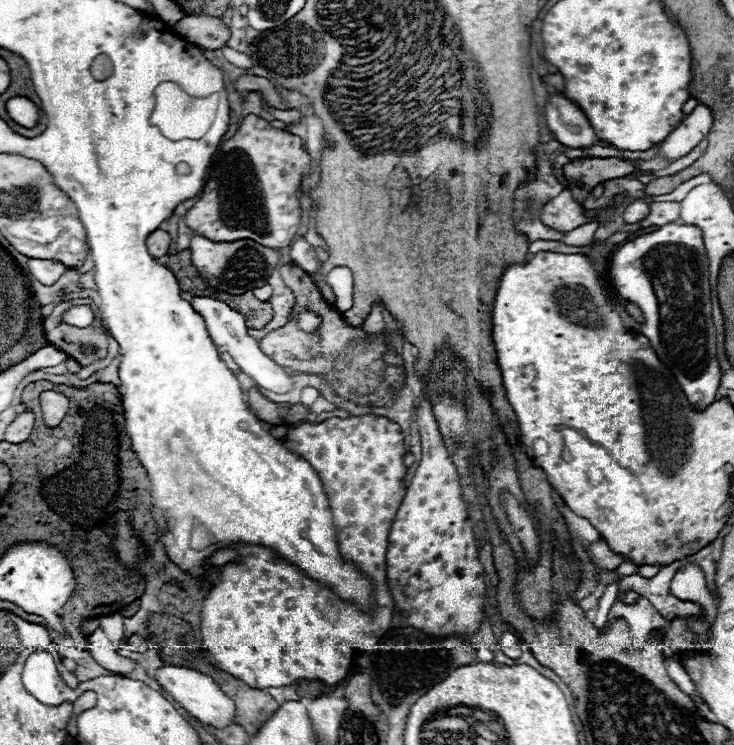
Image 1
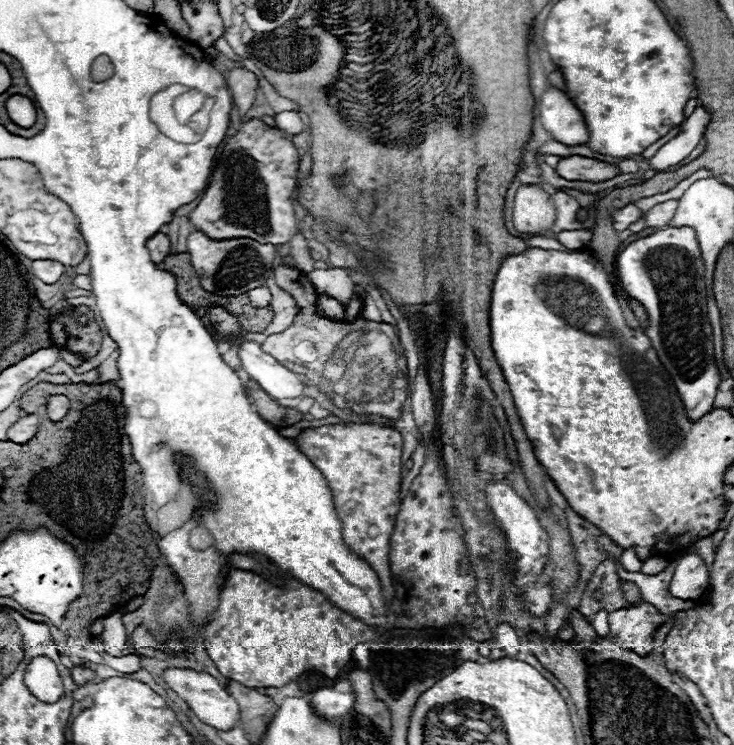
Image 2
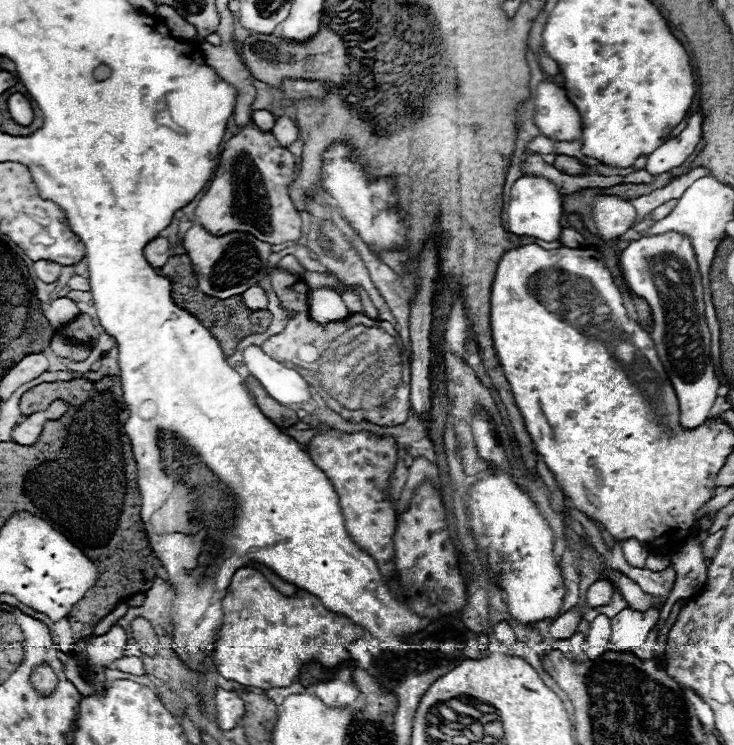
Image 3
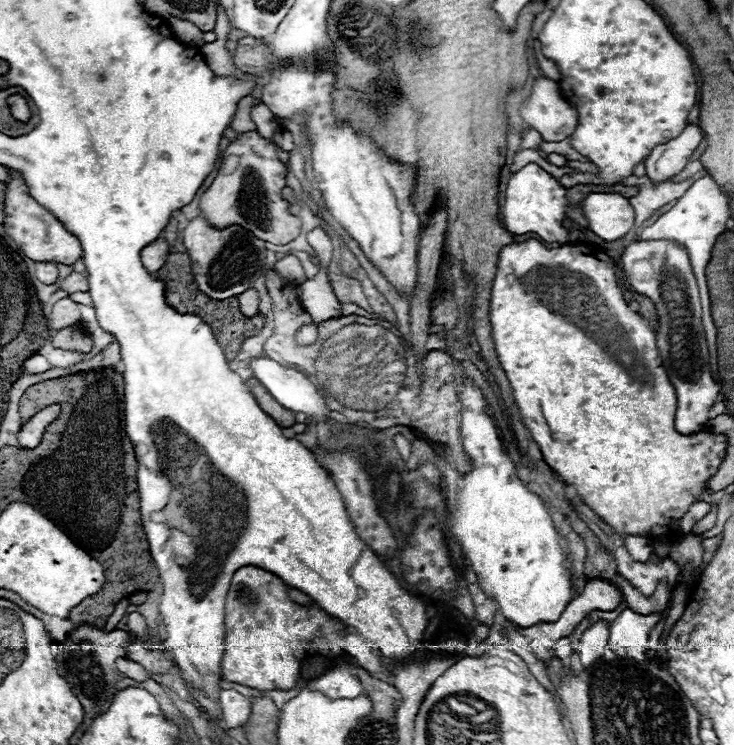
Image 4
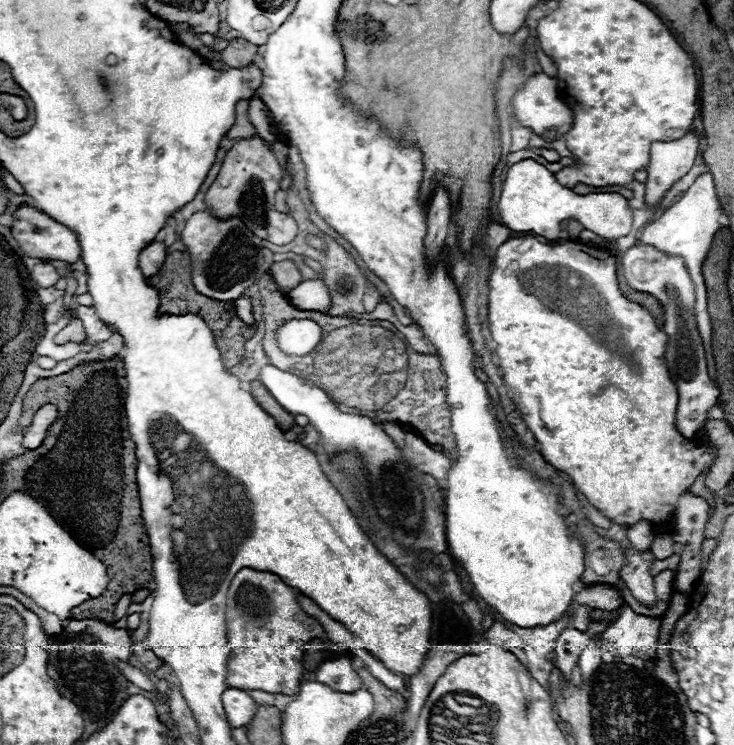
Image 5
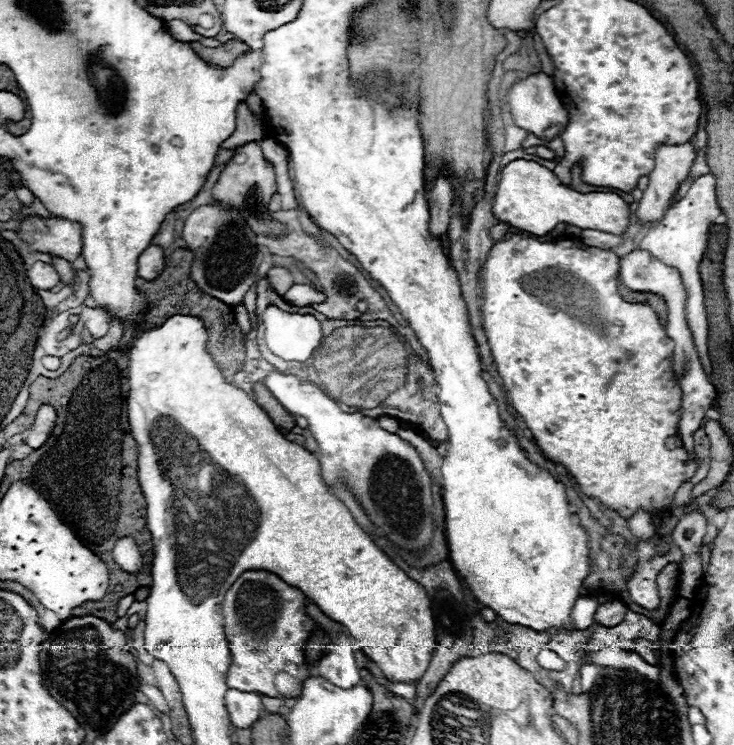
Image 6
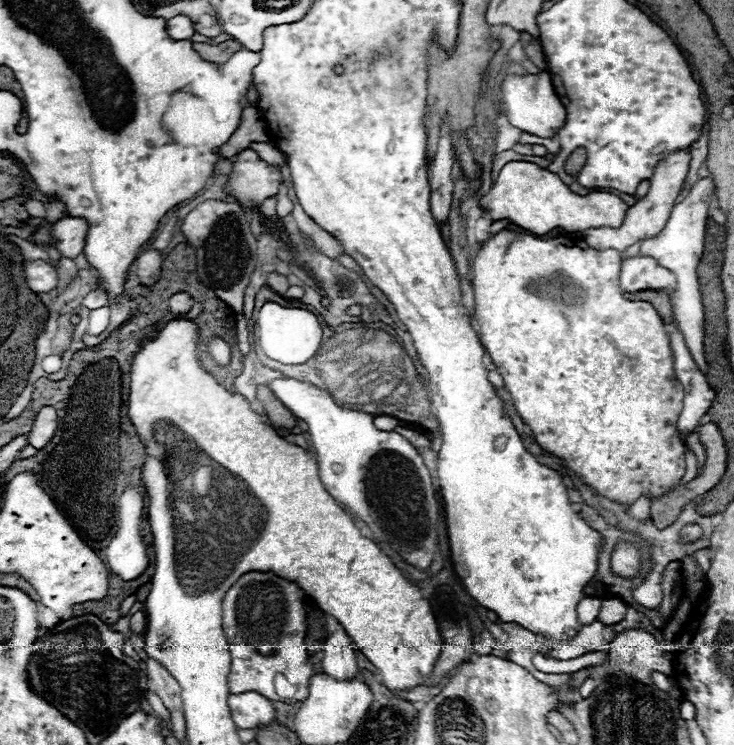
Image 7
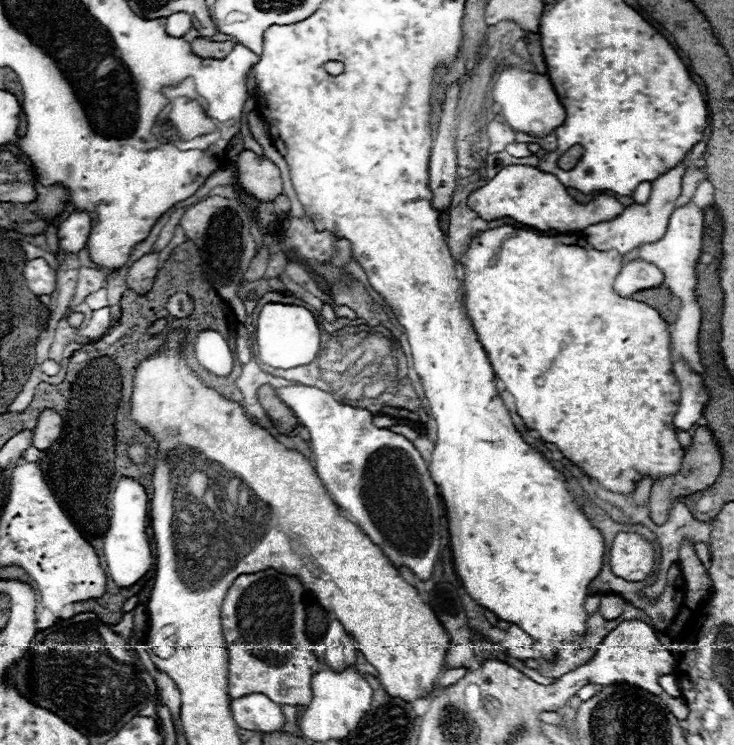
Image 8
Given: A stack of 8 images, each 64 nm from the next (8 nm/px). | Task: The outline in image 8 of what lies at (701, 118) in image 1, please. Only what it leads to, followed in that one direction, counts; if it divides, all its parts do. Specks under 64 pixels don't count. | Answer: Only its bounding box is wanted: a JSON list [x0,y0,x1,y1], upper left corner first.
[582,160,686,254]

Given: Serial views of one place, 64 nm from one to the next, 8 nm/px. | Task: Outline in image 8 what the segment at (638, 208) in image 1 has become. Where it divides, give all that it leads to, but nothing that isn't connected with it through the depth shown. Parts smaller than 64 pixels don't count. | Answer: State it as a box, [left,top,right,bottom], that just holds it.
[468,164,624,234]

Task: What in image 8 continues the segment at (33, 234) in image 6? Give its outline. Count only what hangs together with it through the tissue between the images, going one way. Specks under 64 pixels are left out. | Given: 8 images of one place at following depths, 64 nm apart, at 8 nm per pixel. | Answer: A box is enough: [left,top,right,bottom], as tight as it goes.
[58,212,92,254]

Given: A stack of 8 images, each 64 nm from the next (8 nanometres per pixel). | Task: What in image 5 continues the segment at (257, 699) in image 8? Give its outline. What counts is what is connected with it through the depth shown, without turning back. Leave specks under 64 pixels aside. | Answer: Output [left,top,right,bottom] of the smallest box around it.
[224,688,256,728]

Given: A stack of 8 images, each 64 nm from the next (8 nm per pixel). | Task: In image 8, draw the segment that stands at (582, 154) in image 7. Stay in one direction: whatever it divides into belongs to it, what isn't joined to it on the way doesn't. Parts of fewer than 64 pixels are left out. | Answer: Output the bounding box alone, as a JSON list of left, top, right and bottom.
[558,145,583,169]

